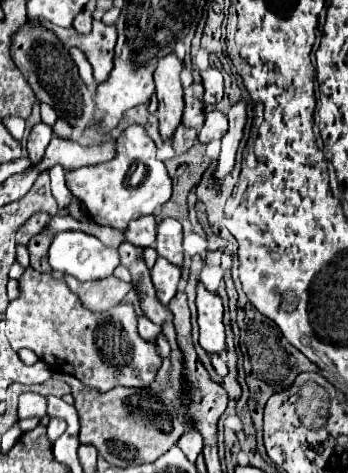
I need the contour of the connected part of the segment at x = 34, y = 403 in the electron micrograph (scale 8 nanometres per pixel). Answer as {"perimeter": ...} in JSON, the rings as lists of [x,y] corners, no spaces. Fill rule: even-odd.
{"perimeter":[[[22,394],[18,403],[19,419],[38,417],[42,418],[47,411],[47,401],[45,397],[36,394]]]}

